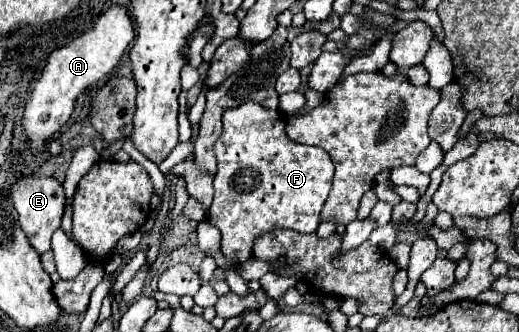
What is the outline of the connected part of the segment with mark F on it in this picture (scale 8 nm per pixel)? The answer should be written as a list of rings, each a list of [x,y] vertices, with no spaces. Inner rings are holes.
[[[254,101],[242,103],[234,109],[226,109],[222,121],[224,131],[214,145],[218,159],[218,173],[214,177],[214,201],[208,209],[206,219],[222,233],[224,257],[234,265],[242,265],[244,261],[254,259],[254,241],[274,229],[292,229],[304,235],[314,233],[318,229],[318,215],[332,187],[334,163],[324,149],[294,143],[286,135],[286,117],[280,111],[266,109]]]

